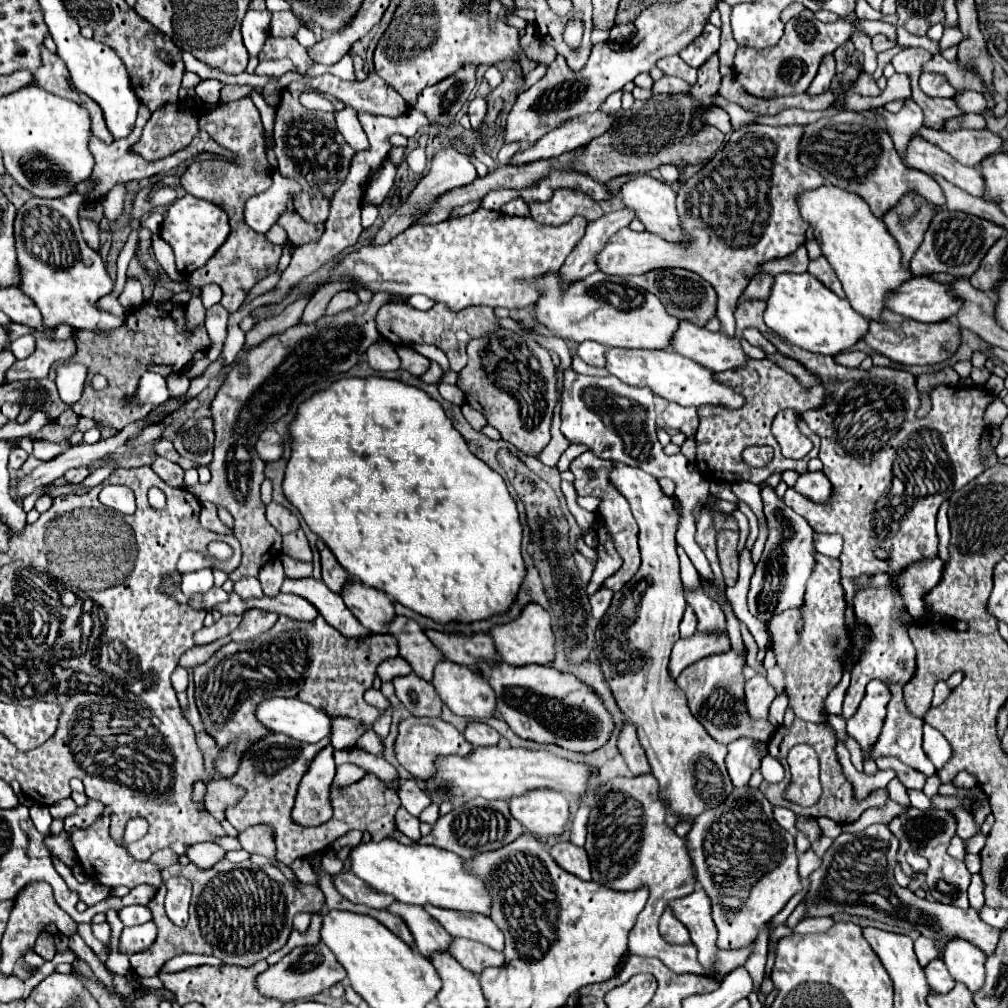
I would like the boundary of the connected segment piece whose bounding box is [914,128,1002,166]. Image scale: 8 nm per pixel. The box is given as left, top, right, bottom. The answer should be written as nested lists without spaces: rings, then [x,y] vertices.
[[[920,128],[918,132],[914,132],[914,136],[936,144],[964,166],[978,166],[982,156],[990,156],[992,152],[1000,152],[1002,148],[1002,138],[990,130],[962,128],[956,132],[936,132]]]

